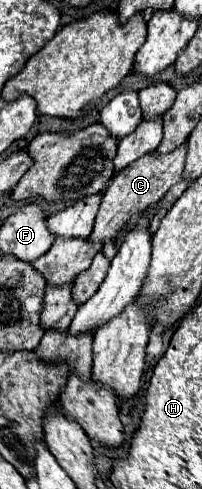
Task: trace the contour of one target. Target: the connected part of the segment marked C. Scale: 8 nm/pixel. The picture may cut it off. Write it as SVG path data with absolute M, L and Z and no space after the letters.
M182 143L180 147L176 147L170 153L160 155L158 151L148 153L144 157L140 157L138 161L134 161L132 165L128 165L126 169L118 171L112 179L112 183L108 185L102 203L100 203L100 211L96 215L94 221L94 231L90 235L92 241L114 241L118 231L126 225L130 215L136 215L140 211L144 211L146 207L154 207L162 195L182 179L182 171L184 171L184 161L186 161L186 143Z

